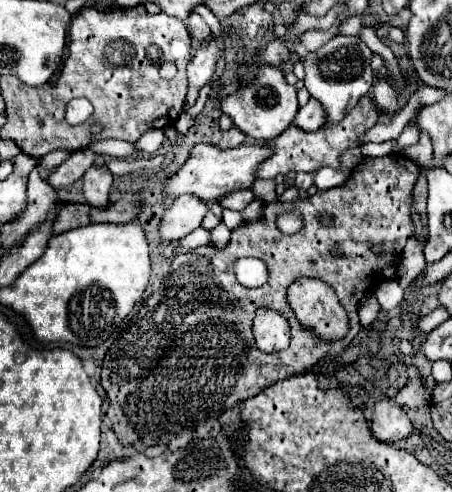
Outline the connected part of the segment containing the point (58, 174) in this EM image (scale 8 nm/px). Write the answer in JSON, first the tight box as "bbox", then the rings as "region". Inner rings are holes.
{"bbox":[49,150,97,188],"region":[[[79,150],[73,152],[59,168],[55,168],[49,176],[49,184],[53,188],[63,188],[63,186],[71,186],[73,182],[77,182],[89,166],[93,166],[97,160],[97,154],[93,150]]]}

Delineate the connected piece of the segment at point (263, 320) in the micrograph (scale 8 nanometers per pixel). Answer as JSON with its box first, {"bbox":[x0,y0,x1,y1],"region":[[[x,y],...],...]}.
{"bbox":[253,308,289,352],"region":[[[259,308],[253,320],[253,336],[255,346],[261,352],[279,352],[289,344],[289,324],[277,312],[267,308]]]}

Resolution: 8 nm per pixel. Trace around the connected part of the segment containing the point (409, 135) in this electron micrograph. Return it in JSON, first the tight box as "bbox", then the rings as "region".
{"bbox":[397,124,419,148],"region":[[[407,124],[403,134],[399,136],[397,144],[399,144],[399,148],[407,148],[407,146],[417,144],[417,140],[419,140],[419,130],[413,124]]]}

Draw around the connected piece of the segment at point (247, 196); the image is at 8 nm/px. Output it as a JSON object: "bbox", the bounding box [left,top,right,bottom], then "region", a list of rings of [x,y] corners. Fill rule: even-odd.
{"bbox":[217,190,253,210],"region":[[[237,190],[237,192],[229,192],[227,196],[221,196],[217,202],[229,210],[243,210],[251,200],[253,200],[251,190]]]}

